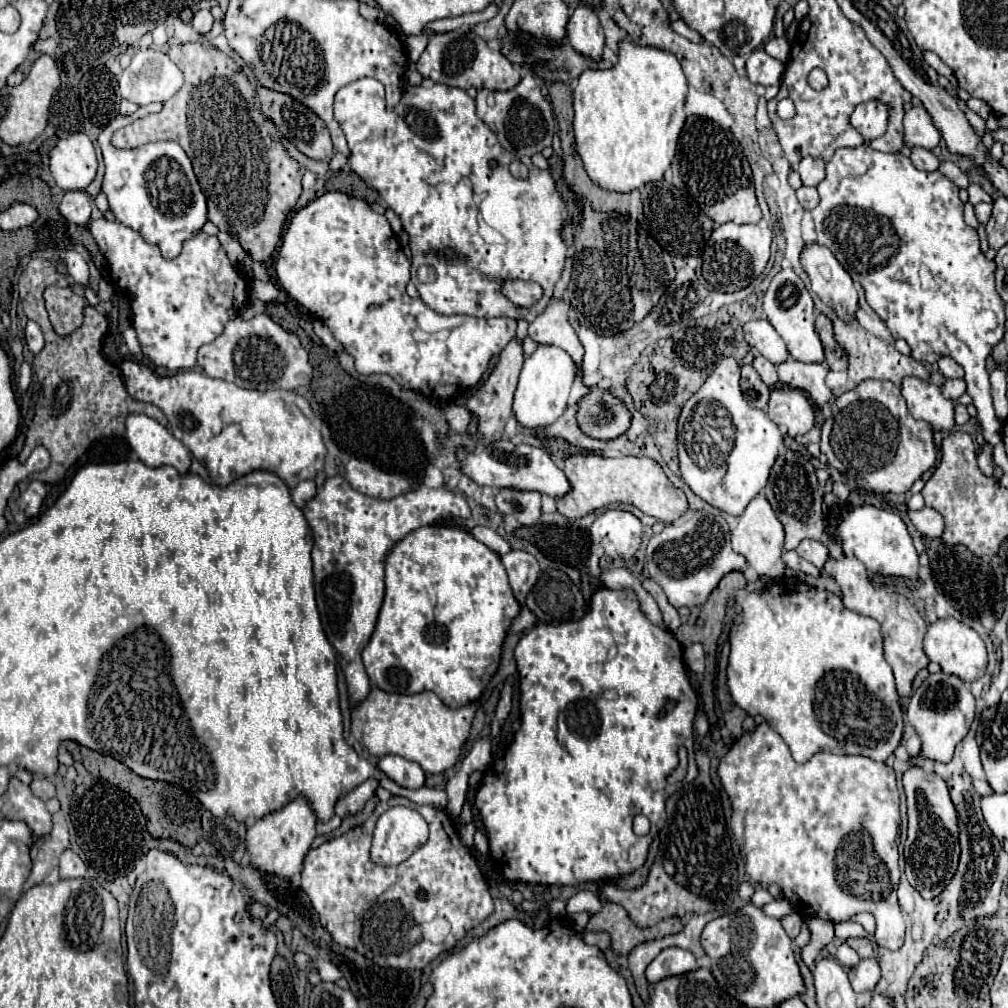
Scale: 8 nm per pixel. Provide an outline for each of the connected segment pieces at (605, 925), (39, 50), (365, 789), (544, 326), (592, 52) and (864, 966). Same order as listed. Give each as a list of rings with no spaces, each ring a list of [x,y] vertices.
[[[605,903],[599,913],[595,913],[587,925],[587,931],[607,931],[613,941],[613,951],[617,955],[627,955],[637,943],[653,939],[651,929],[637,927],[629,913],[617,903]]]
[[[48,38],[47,40],[38,40],[36,42],[35,52],[37,54],[48,54],[51,55],[55,60],[58,59],[56,56],[56,49],[58,48],[58,40],[56,38]]]
[[[369,779],[365,783],[361,783],[359,787],[355,787],[353,791],[349,791],[347,795],[343,795],[341,799],[337,799],[335,803],[335,813],[339,817],[347,817],[347,815],[353,815],[357,811],[363,809],[363,805],[367,803],[367,799],[373,797],[375,789],[379,787],[379,783],[375,779]]]
[[[553,297],[547,309],[529,325],[529,337],[533,337],[537,343],[549,343],[565,349],[575,363],[583,357],[583,347],[567,321],[571,305],[565,299]]]
[[[577,5],[571,13],[567,21],[567,41],[579,53],[585,53],[593,59],[601,59],[605,35],[601,33],[599,19],[589,5]]]
[[[863,959],[859,965],[849,969],[849,981],[857,993],[873,991],[879,981],[879,961],[877,959]]]

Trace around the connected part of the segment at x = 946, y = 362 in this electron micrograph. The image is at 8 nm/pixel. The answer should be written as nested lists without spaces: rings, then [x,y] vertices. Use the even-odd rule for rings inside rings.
[[[941,357],[939,361],[939,369],[945,377],[955,377],[955,379],[963,379],[963,367],[959,363],[955,363],[951,357]]]

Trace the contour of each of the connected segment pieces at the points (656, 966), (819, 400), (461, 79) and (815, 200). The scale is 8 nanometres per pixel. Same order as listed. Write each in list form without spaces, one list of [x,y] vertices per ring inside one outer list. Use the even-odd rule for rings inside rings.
[[[667,947],[663,949],[647,967],[647,981],[655,983],[661,977],[669,977],[669,975],[681,975],[687,971],[697,969],[697,961],[695,955],[689,953],[687,949],[681,947]]]
[[[787,359],[777,365],[779,381],[789,387],[803,389],[819,407],[823,407],[831,397],[831,391],[825,385],[827,371],[829,367],[825,363],[803,363],[797,359]]]
[[[451,31],[451,33],[431,35],[425,51],[417,61],[417,71],[435,83],[445,83],[461,89],[487,87],[495,91],[507,91],[513,89],[521,79],[521,73],[509,63],[509,59],[503,57],[499,51],[489,49],[485,39],[475,35],[473,31],[467,33]]]
[[[801,187],[797,189],[797,199],[805,209],[815,209],[819,205],[819,193],[815,187]]]

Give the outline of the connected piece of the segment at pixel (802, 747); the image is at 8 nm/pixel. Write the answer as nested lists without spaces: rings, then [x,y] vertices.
[[[789,577],[773,583],[769,589],[765,589],[761,593],[755,593],[755,591],[747,593],[743,601],[733,599],[733,605],[739,605],[741,615],[739,615],[739,621],[733,623],[731,633],[729,633],[731,655],[729,655],[729,667],[727,667],[727,685],[729,685],[731,697],[747,715],[763,715],[765,721],[769,723],[769,727],[773,727],[783,737],[783,741],[787,743],[787,747],[797,763],[809,761],[819,751],[865,755],[873,761],[885,761],[895,751],[895,747],[899,745],[901,733],[903,733],[903,711],[899,707],[891,667],[883,659],[883,637],[881,637],[881,631],[879,631],[879,625],[875,619],[863,617],[863,615],[857,615],[857,613],[845,609],[841,605],[841,599],[827,589],[817,589],[817,587],[807,585],[805,581],[797,581],[797,579],[789,579]]]

